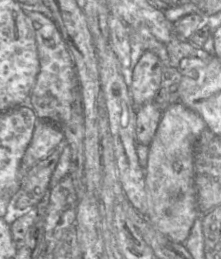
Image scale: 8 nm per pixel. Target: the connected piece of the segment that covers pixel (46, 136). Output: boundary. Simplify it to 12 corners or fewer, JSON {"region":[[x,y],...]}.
{"region":[[37,118],[31,142],[21,159],[28,171],[59,145],[61,127]]}

